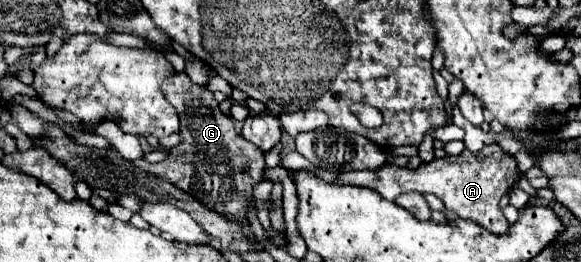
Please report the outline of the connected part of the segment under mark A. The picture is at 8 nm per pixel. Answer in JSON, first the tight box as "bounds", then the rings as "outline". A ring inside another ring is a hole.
{"bounds":[338,144,520,234],"outline":[[[492,144],[486,146],[480,152],[464,150],[458,156],[446,156],[446,158],[434,158],[428,164],[420,164],[418,168],[400,168],[396,164],[384,164],[378,172],[362,170],[362,172],[342,172],[338,182],[340,184],[354,184],[354,186],[366,186],[376,192],[380,192],[386,200],[394,202],[400,194],[406,192],[420,192],[420,194],[434,194],[438,196],[446,208],[454,210],[460,218],[472,220],[486,228],[492,234],[504,234],[508,232],[508,220],[498,210],[498,202],[504,194],[512,190],[512,186],[520,178],[520,168],[514,158],[514,154],[506,152],[502,146]]]}

